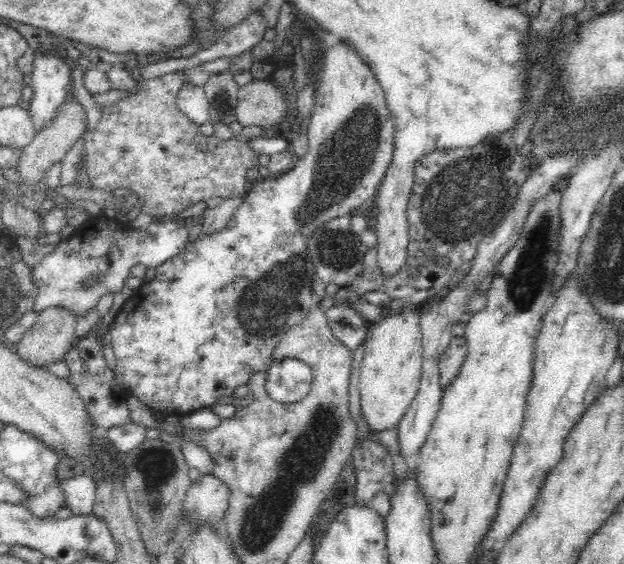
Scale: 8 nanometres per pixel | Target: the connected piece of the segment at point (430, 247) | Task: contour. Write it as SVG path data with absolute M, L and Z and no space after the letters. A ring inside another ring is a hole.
M512 130L490 135L482 139L476 147L448 149L448 151L430 151L420 157L414 165L414 185L407 204L408 245L404 265L394 277L383 277L378 271L377 247L368 248L359 277L352 283L357 295L371 291L383 292L392 299L424 307L435 296L445 296L461 271L470 263L477 252L478 244L513 209L518 197L518 187L528 178L526 159L519 152L512 137ZM436 259L449 260L447 266L436 264Z

